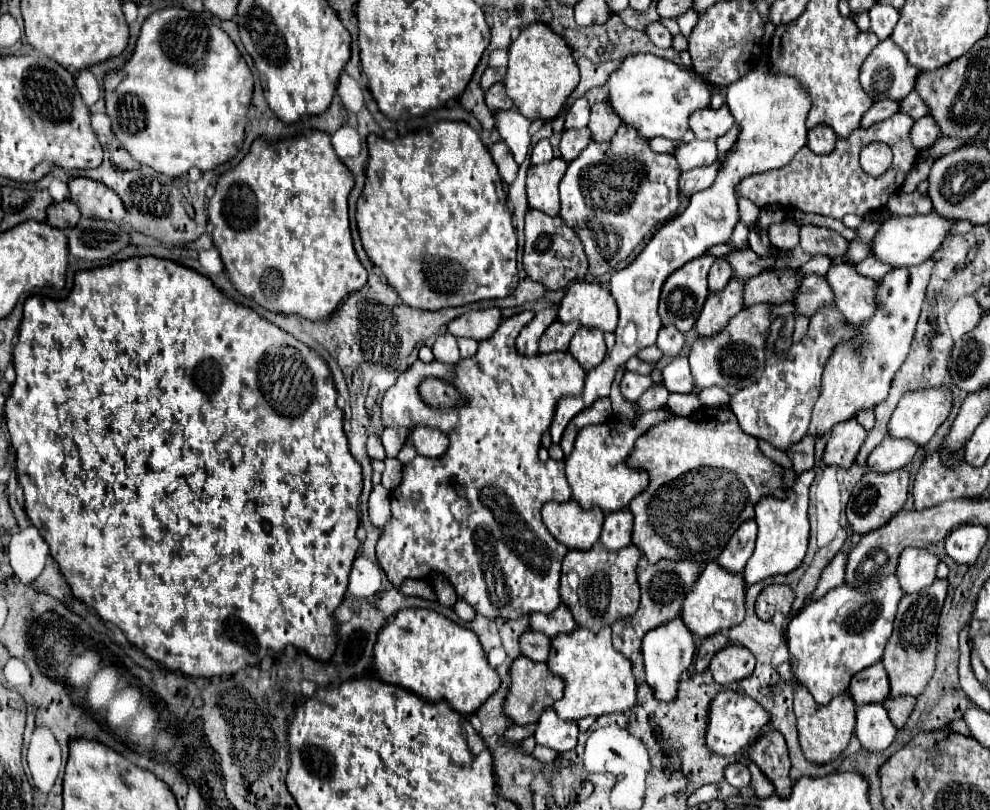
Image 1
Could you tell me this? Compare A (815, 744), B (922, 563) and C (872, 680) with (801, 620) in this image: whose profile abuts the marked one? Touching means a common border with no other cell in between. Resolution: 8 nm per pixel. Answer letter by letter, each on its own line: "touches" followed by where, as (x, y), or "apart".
A: touches (814, 698)
B: touches (899, 582)
C: touches (859, 671)

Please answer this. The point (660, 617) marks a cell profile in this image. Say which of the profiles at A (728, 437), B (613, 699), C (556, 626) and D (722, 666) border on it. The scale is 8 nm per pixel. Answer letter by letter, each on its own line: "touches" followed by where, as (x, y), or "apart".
A: touches (672, 559)
B: touches (614, 646)
C: apart
D: apart

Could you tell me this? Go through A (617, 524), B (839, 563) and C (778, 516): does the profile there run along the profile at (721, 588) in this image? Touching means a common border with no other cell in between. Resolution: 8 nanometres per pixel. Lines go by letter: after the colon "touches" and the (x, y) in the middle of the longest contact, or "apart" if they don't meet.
A: apart
B: apart
C: touches (743, 581)

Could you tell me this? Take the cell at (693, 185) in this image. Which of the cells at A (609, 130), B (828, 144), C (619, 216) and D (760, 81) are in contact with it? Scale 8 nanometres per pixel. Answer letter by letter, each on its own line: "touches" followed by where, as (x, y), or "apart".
A: apart
B: apart
C: touches (678, 181)
D: touches (710, 184)

